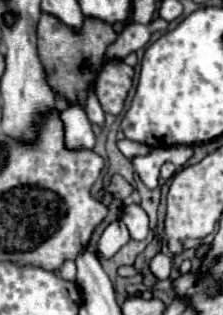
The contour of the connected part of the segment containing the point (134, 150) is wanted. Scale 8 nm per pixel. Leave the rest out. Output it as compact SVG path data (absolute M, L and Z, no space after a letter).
M122 138L116 142L118 144L118 150L126 156L126 158L134 158L134 156L140 156L140 154L148 154L148 146L146 144L140 144L140 142L132 142L128 138Z

